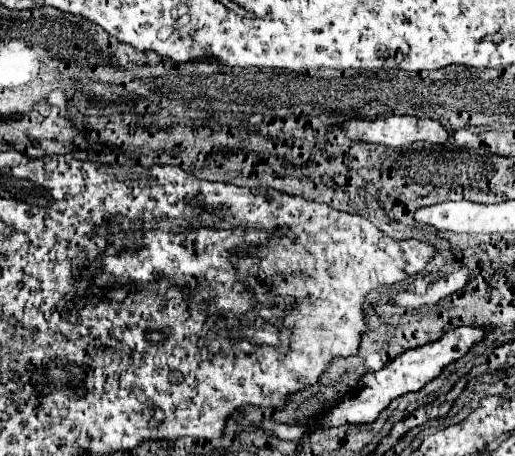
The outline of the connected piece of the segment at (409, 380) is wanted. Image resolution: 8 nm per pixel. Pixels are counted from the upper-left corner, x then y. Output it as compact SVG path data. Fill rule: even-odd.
M474 326L456 328L456 330L448 332L448 334L444 334L436 342L424 344L420 348L406 350L404 354L400 354L394 360L390 360L382 370L364 374L358 380L358 384L352 386L352 390L346 396L340 396L334 404L326 406L322 410L322 414L312 416L308 420L296 420L292 424L282 424L282 422L276 422L276 420L264 420L260 424L260 428L264 430L264 434L276 436L280 440L302 440L302 438L314 434L316 428L334 428L334 426L346 426L346 424L366 424L366 422L372 422L372 420L376 420L376 416L394 398L398 398L402 394L408 394L408 392L420 390L426 382L430 382L432 378L436 378L444 366L448 366L450 362L456 362L460 356L464 356L476 342L480 342L484 338L484 334L486 334L484 328L474 328Z

